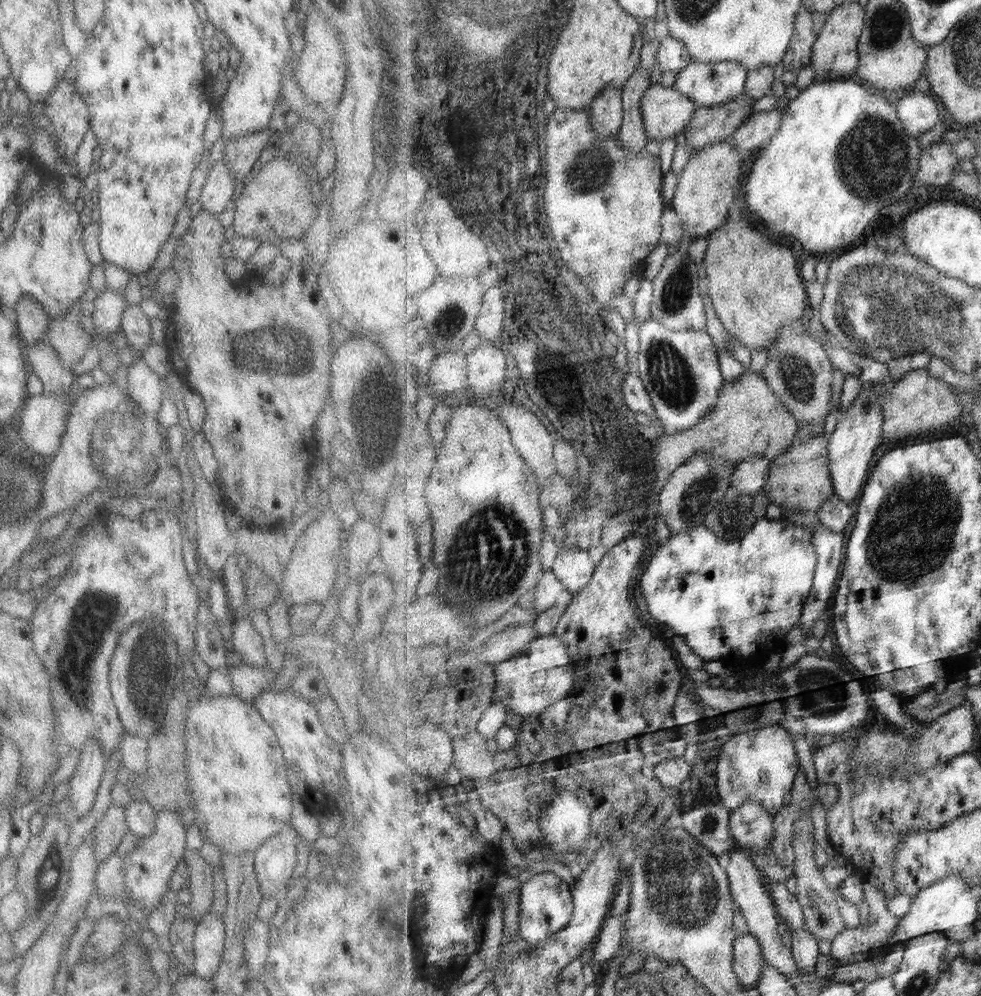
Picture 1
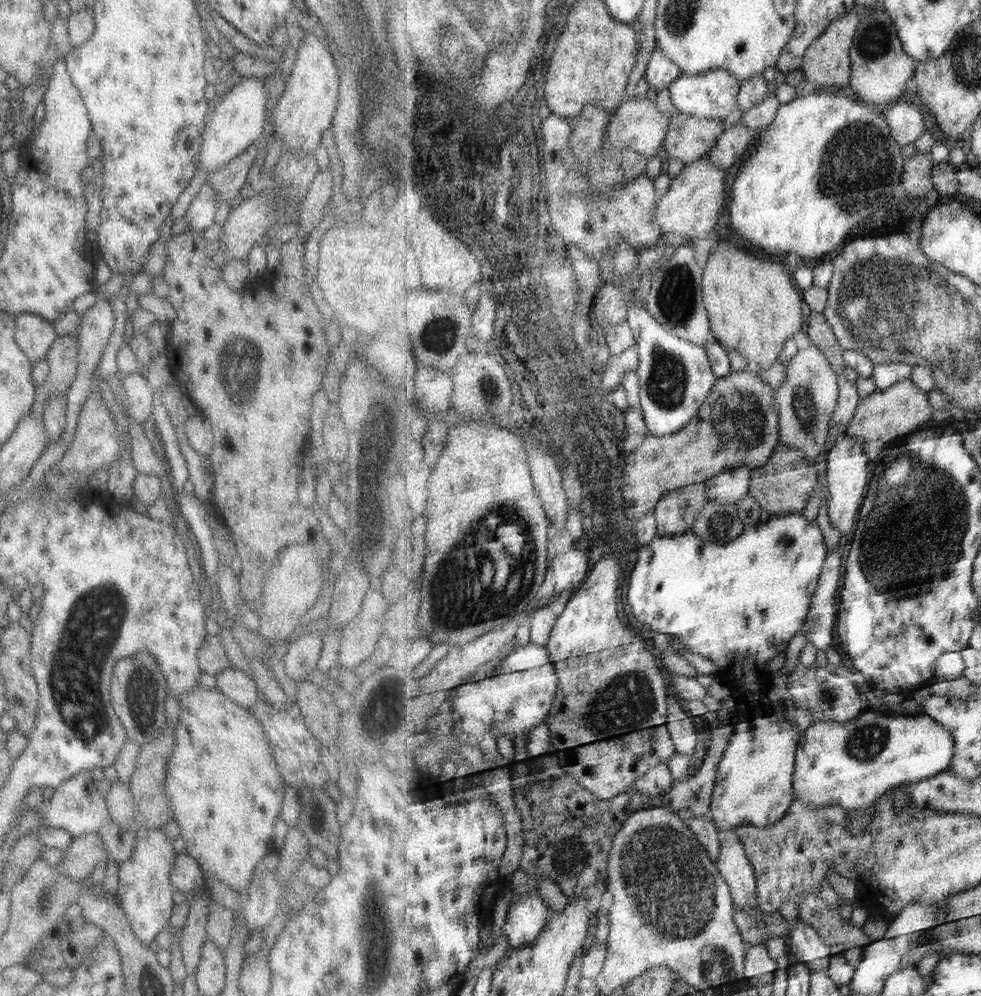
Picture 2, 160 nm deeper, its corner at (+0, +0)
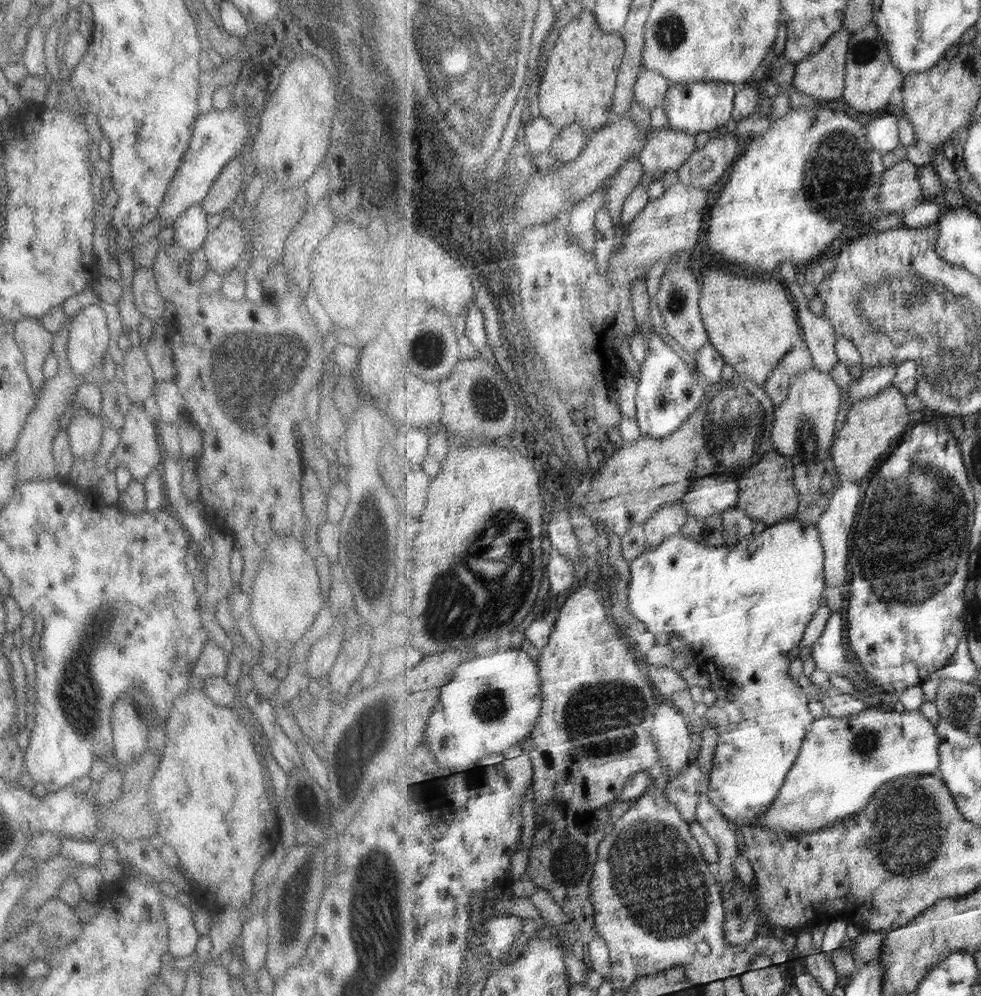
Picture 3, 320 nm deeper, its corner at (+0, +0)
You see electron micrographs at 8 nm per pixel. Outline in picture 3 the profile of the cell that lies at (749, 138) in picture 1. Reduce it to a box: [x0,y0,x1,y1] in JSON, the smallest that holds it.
[677,132,739,189]

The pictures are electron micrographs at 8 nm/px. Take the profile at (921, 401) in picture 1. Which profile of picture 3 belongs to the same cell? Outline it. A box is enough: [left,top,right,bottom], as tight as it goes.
[830,387,909,481]

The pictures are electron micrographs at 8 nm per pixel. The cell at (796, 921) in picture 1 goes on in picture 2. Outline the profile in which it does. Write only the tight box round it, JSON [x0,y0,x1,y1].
[786,918,832,974]

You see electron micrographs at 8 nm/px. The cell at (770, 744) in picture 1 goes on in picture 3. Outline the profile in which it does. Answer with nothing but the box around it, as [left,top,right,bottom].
[628,518,827,828]

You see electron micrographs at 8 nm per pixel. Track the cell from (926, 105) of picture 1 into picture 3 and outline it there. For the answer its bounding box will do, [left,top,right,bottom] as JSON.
[867,111,901,155]

